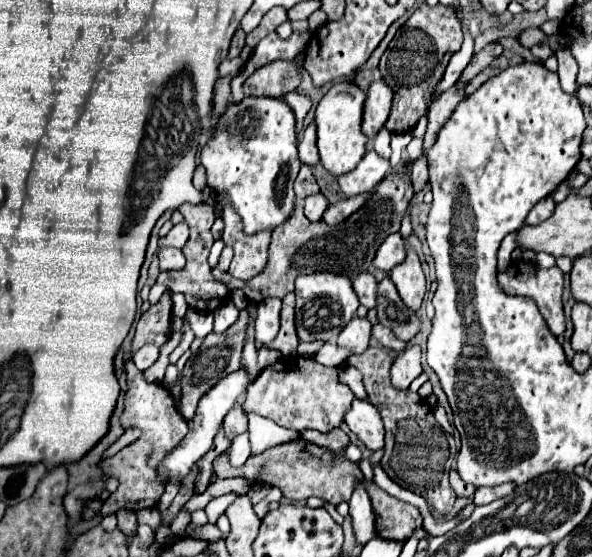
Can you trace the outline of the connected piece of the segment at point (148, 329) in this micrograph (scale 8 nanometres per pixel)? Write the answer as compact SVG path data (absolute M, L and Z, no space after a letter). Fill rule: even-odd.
M165 290L161 300L157 304L153 304L147 312L143 312L143 316L139 318L137 328L135 328L131 354L135 354L145 344L163 346L171 338L171 334L173 334L173 330L171 330L171 316L173 316L171 296L173 296L173 292Z

